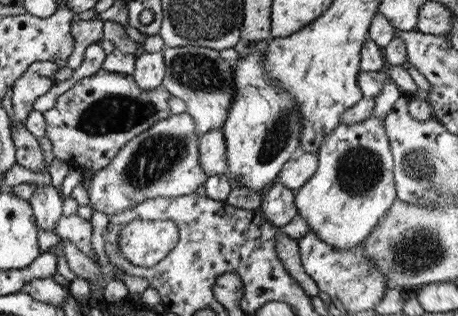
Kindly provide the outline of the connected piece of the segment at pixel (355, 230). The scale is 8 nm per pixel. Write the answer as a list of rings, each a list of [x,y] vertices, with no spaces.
[[[370,116],[368,119],[364,118],[361,122],[353,124],[338,124],[321,143],[317,151],[318,167],[316,173],[298,190],[295,194],[295,204],[297,213],[302,215],[308,222],[309,229],[314,230],[323,242],[326,242],[333,248],[340,248],[343,250],[350,249],[355,245],[363,243],[364,240],[371,234],[377,226],[377,223],[385,215],[385,213],[392,207],[392,204],[397,199],[397,191],[395,188],[395,175],[393,170],[393,153],[390,149],[389,139],[385,128],[385,119],[380,119],[378,116]]]

